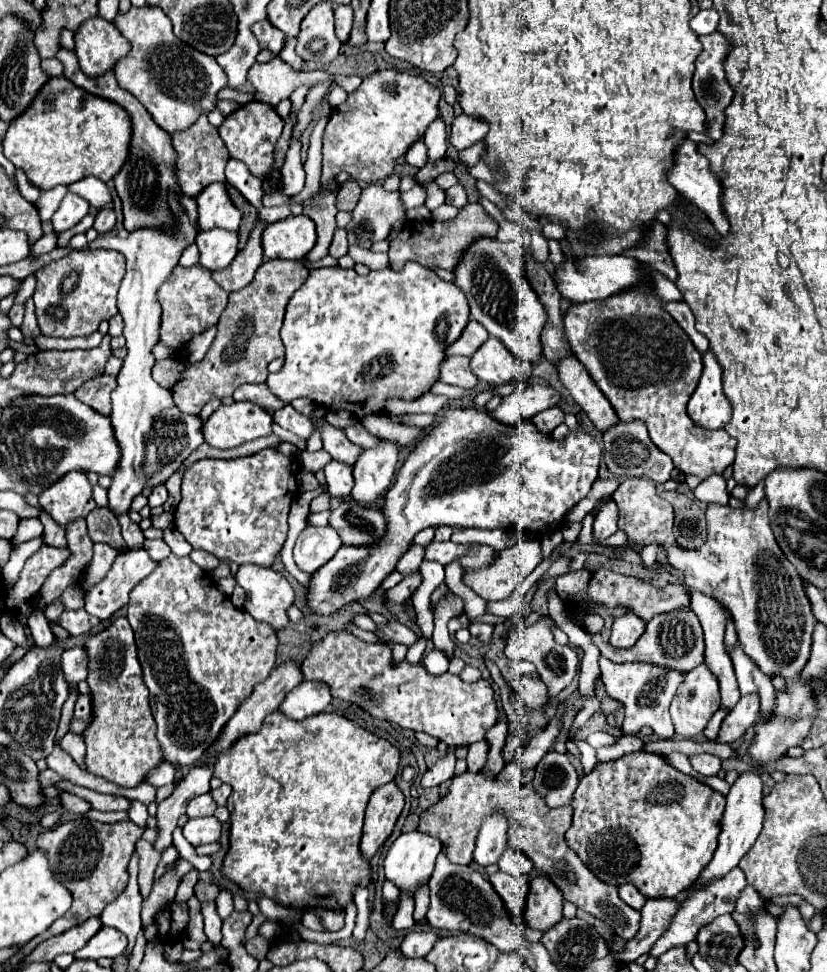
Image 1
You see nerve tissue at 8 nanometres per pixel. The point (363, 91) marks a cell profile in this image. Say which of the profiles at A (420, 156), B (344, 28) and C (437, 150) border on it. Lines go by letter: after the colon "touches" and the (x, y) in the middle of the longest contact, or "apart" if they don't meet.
A: touches (412, 144)
B: apart
C: touches (429, 125)

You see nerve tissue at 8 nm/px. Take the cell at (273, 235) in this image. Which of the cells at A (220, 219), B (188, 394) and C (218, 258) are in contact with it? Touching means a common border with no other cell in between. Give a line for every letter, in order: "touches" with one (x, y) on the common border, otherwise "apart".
A: apart
B: touches (281, 259)
C: apart

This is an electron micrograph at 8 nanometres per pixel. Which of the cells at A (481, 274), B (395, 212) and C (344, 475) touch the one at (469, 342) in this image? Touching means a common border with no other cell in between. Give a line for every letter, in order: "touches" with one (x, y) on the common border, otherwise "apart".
A: touches (482, 325)
B: apart
C: apart

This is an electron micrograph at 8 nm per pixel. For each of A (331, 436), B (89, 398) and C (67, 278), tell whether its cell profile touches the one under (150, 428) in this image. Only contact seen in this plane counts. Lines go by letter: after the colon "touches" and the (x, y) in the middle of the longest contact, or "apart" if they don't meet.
A: apart
B: touches (110, 395)
C: touches (123, 275)

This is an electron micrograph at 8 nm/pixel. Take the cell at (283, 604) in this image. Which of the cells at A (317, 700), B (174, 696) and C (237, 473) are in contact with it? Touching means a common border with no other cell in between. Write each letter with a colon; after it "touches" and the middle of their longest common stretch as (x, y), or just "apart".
A: apart
B: touches (259, 621)
C: touches (255, 564)

